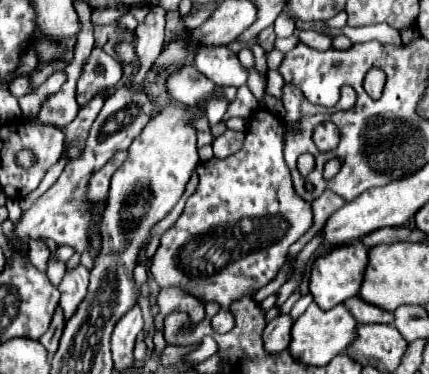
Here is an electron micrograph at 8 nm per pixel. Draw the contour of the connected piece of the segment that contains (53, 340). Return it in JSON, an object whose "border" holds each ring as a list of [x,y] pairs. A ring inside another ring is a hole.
{"border":[[[58,307],[58,311],[56,311],[54,317],[52,317],[50,329],[40,337],[40,343],[42,343],[44,349],[48,351],[48,357],[54,357],[54,353],[56,353],[56,349],[58,349],[60,335],[62,335],[62,329],[64,329],[64,317],[62,317],[62,309]]]}

